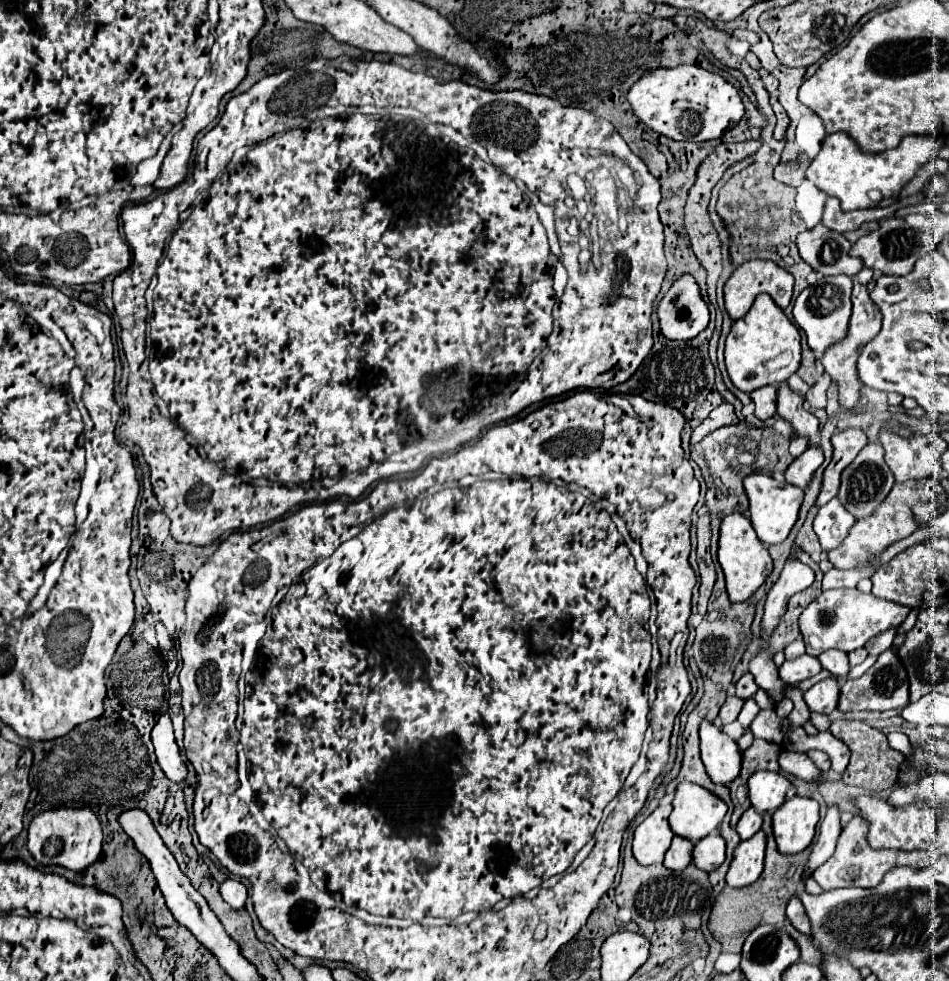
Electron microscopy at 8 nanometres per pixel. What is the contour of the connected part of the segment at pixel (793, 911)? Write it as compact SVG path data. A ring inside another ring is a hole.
M796 895L790 899L790 903L788 903L788 907L786 907L786 917L790 919L790 923L792 923L800 933L812 937L810 919L808 919L808 915L806 915L806 911L804 911L804 905L798 901Z

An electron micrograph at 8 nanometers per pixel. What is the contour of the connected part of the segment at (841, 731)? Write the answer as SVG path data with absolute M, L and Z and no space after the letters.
M834 719L830 725L830 733L844 741L852 753L850 763L846 767L846 771L842 773L842 781L846 785L854 785L854 787L862 787L868 791L884 791L884 789L892 789L896 785L898 779L898 769L904 761L904 755L894 751L888 745L888 739L882 731L866 725L864 721L846 721L846 719Z

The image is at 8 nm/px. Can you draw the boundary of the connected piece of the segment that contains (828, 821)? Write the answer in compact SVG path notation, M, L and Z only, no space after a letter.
M828 807L828 813L826 813L826 819L822 821L822 827L820 827L820 837L818 837L818 843L812 847L812 853L808 857L808 863L804 867L804 873L802 877L810 877L814 873L814 869L818 869L820 865L824 865L834 849L836 849L836 843L838 843L838 835L840 835L840 813L836 807Z

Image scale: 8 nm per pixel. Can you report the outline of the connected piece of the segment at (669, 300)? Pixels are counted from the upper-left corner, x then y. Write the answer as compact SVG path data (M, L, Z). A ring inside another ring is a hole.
M680 277L664 295L658 307L660 329L666 339L688 341L706 329L710 321L708 305L700 297L694 277Z

